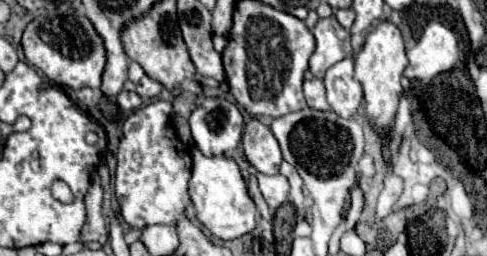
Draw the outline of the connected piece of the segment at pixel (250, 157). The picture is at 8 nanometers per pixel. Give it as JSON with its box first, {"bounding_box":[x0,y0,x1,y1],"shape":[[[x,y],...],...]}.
{"bounding_box":[243,119,283,175],"shape":[[[251,119],[243,129],[243,151],[247,161],[265,175],[277,175],[283,161],[277,139],[259,119]]]}

